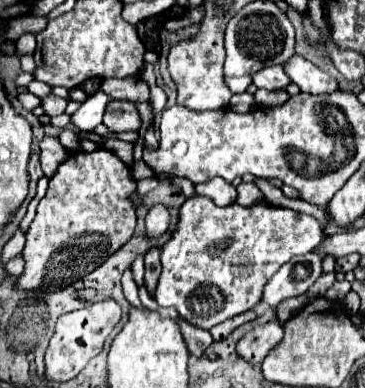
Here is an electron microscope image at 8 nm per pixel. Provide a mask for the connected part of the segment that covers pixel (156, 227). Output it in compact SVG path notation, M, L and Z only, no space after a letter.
M154 205L146 215L146 231L148 231L148 235L152 235L152 237L162 235L168 229L168 221L170 221L168 209L164 205Z

